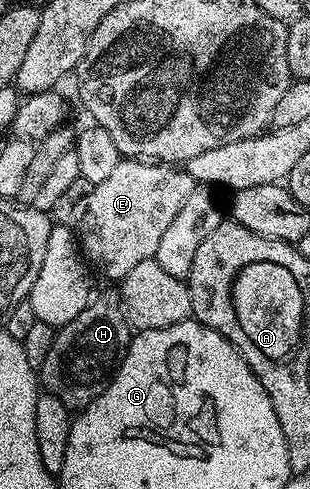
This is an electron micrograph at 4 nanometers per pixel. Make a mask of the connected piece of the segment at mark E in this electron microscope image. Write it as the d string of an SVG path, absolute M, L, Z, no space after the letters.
M136 158L120 160L115 170L94 186L88 216L80 227L83 255L108 277L125 278L136 264L154 257L164 231L172 224L176 212L184 208L184 200L192 196L195 185L193 176L184 168Z

